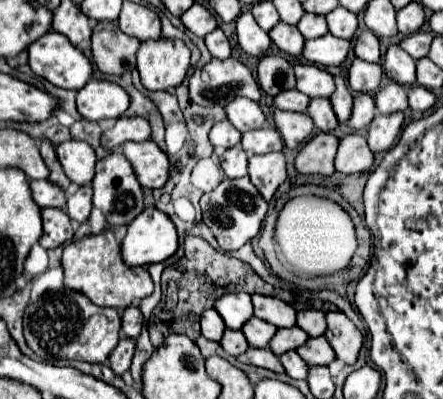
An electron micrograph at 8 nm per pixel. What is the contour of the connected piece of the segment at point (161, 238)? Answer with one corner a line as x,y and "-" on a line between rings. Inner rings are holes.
149,207
127,225
127,235
121,241
121,257
129,267
147,267
173,257
177,247
175,223
157,207

